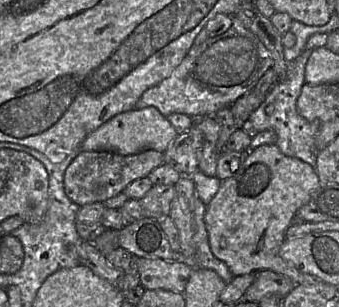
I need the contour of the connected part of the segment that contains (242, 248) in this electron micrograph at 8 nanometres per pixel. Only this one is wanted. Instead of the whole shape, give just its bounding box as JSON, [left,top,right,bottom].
[205,144,320,285]

